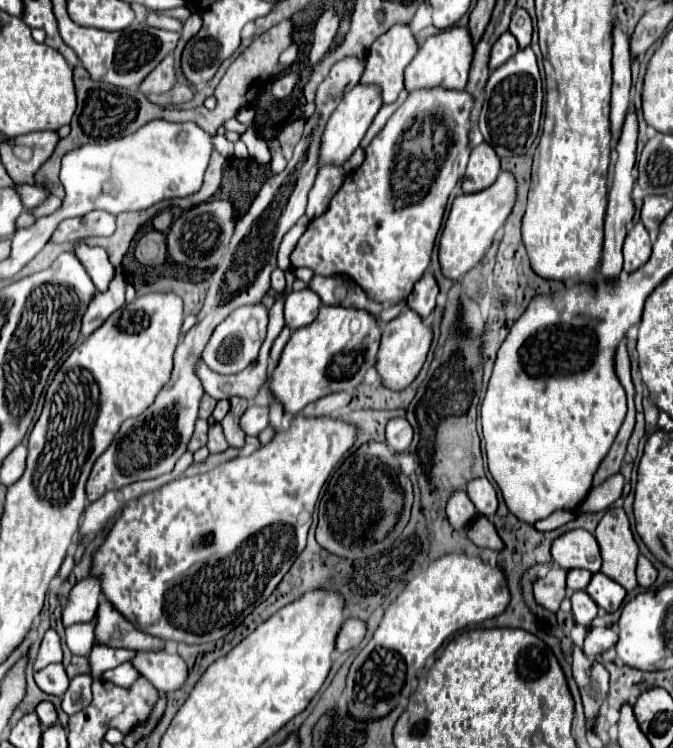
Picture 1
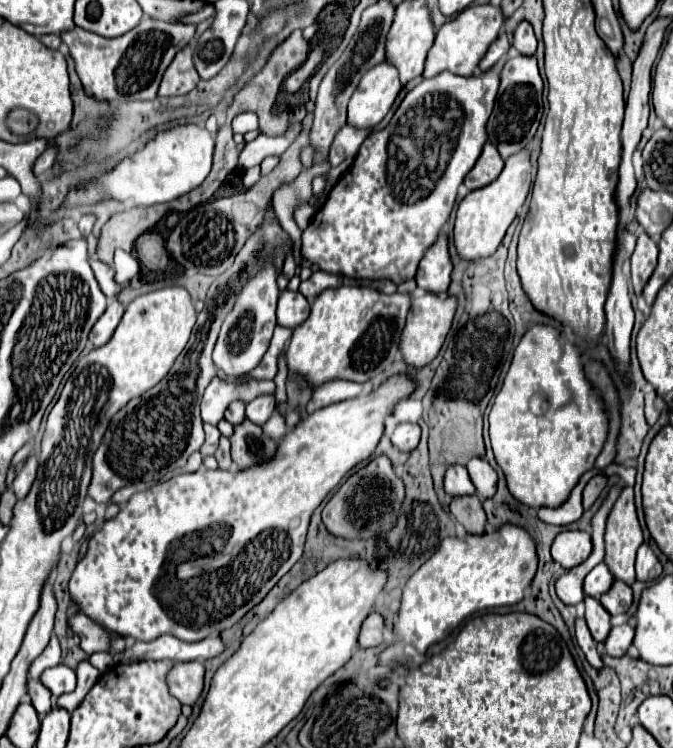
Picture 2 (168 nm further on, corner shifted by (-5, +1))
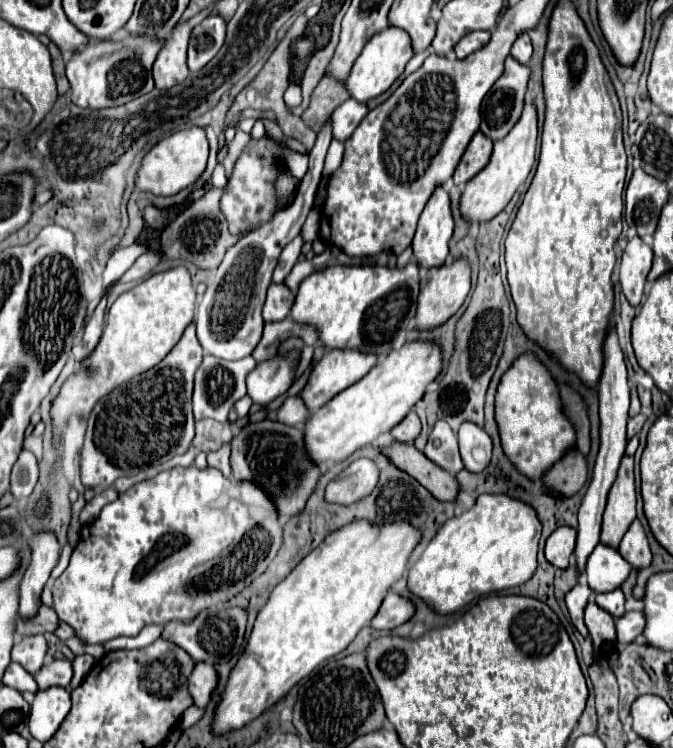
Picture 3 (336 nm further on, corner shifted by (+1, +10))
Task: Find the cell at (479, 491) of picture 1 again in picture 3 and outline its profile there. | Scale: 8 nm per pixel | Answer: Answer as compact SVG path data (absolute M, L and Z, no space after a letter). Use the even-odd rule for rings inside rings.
M462 422L458 430L458 442L466 470L480 472L488 466L492 456L492 440L482 426L474 422Z

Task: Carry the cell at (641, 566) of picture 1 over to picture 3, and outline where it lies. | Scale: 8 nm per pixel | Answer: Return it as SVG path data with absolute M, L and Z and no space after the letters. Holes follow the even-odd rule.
M636 518L628 532L624 534L620 546L618 546L620 554L634 566L634 568L646 568L650 566L652 562L652 552L650 552L650 546L648 546L648 538L646 538L646 532L640 524L640 520Z

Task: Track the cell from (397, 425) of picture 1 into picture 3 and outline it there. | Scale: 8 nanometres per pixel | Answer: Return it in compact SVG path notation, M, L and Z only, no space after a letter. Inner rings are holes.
M410 412L402 422L400 426L392 428L392 436L398 440L398 442L414 442L416 436L420 434L422 430L422 424L420 424L420 418L416 416L416 412Z

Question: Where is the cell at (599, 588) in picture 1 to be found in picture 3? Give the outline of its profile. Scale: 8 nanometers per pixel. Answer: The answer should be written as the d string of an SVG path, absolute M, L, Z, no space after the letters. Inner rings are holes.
M622 590L596 594L594 602L614 618L620 618L624 614L624 594L622 594Z

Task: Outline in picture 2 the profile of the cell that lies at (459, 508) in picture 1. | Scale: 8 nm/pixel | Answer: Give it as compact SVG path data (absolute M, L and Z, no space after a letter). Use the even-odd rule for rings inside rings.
M454 465L446 471L444 477L444 489L448 493L448 497L466 497L466 495L474 495L474 485L468 477L466 467L462 465Z

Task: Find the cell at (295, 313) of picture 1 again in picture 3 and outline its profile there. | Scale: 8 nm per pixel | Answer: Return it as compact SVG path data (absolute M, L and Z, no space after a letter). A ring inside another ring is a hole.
M270 284L268 296L266 296L266 302L264 302L264 310L262 310L264 322L284 320L290 314L292 302L294 302L294 294L288 290L288 286Z

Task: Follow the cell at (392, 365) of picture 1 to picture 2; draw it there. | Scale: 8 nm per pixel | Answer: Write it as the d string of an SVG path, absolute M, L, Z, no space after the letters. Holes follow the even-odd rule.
M418 293L412 299L412 307L406 319L406 327L400 335L400 351L404 357L404 363L416 369L422 369L424 365L428 365L440 351L450 325L452 325L452 317L456 311L456 299L454 297L434 297L432 293Z

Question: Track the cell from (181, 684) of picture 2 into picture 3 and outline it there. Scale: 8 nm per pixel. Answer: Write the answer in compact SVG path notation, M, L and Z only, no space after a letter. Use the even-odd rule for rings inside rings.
M208 662L196 664L196 672L192 672L192 680L190 680L188 686L190 686L190 692L192 692L192 698L194 698L196 706L206 708L210 698L212 698L212 692L218 686L216 668L212 664L208 664Z

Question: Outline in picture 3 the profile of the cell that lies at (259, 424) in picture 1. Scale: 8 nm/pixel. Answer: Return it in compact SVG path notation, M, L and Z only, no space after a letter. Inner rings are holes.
M298 350L276 354L272 360L258 362L256 368L246 376L248 396L254 400L254 404L268 404L288 392L296 378L298 362Z

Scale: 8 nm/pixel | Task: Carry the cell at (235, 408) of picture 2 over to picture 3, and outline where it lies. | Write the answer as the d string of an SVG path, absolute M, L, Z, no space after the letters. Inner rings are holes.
M250 396L240 398L240 400L234 404L232 412L230 412L230 422L236 422L236 420L240 420L240 418L246 418L248 412L250 412L250 406L252 406L252 398L250 398Z

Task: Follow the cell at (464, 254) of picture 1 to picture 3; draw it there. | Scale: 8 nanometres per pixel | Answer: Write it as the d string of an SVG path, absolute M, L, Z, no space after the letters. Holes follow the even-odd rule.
M526 100L522 116L514 124L514 128L508 132L508 136L494 142L490 162L484 166L484 170L480 170L478 176L474 176L466 184L466 188L462 192L462 198L460 198L460 210L462 210L466 220L470 220L472 224L484 222L484 220L494 218L498 212L502 212L506 208L506 204L510 202L514 192L524 184L524 180L528 178L528 174L534 166L536 140L538 140L536 104L532 100Z

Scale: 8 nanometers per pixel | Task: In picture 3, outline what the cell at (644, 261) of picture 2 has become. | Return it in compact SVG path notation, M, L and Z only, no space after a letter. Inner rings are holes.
M638 236L632 238L624 250L620 264L620 284L622 292L632 306L642 302L646 276L652 268L652 248L644 244Z

